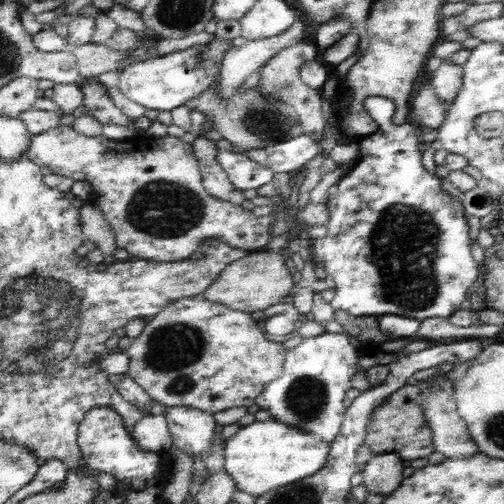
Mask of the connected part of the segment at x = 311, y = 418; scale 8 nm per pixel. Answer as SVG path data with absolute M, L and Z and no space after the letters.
M326 332L323 335L315 336L314 338L310 337L307 339L302 339L302 342L296 346L296 348L292 348L292 350L287 351L285 354L285 362L283 363L283 372L276 380L272 380L271 383L268 383L264 390L257 396L256 404L259 406L260 409L268 410L271 414L271 418L275 421L286 423L290 427L296 427L300 429L300 431L306 431L308 434L314 435L316 439L320 440L320 442L330 443L338 436L344 417L346 412L346 407L344 407L344 396L346 396L346 392L352 388L352 380L353 376L359 372L361 369L359 368L359 361L360 358L360 350L354 346L354 344L350 343L350 339L348 339L348 333L332 333Z

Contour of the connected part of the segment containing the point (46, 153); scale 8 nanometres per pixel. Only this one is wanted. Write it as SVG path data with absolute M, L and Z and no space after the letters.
M60 125L43 134L32 134L30 141L27 156L36 165L50 167L53 174L68 176L74 181L87 181L91 185L89 201L102 209L114 230L116 246L124 248L130 255L152 262L175 263L187 259L208 240L224 241L230 247L252 252L265 250L274 237L271 227L261 226L252 211L218 199L206 191L193 144L181 138L166 135L161 139L148 139L139 136L120 141L103 135L84 136L72 127Z

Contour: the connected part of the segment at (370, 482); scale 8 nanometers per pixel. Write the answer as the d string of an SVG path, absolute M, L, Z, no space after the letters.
M380 452L372 455L367 464L362 467L363 485L372 494L390 496L400 482L406 477L403 460L395 452Z

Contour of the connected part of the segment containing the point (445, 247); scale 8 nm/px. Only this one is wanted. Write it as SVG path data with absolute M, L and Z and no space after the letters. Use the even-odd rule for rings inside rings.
M388 122L378 125L378 132L357 140L360 156L354 168L343 175L338 184L338 193L327 202L330 220L328 234L311 242L310 259L323 265L327 274L336 280L336 290L331 305L354 316L398 315L414 320L434 317L450 318L467 299L468 288L480 276L480 264L470 254L469 225L464 220L465 208L461 199L454 200L442 190L440 178L425 170L419 150L422 142L420 128L406 124ZM396 206L412 208L406 218L396 216Z

